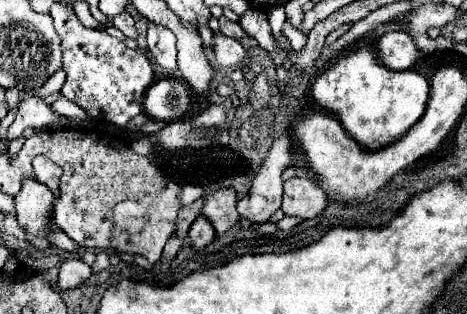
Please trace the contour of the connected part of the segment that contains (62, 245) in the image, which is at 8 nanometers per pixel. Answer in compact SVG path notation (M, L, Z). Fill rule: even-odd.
M24 179L22 191L16 195L16 219L20 227L32 235L44 235L54 247L62 251L76 251L78 245L62 231L52 229L52 191L36 179Z

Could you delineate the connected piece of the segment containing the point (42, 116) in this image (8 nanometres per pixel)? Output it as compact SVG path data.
M24 95L18 105L18 115L14 123L8 127L8 141L14 137L20 137L26 127L50 127L50 125L66 125L66 117L52 111L48 103L44 103L42 97L36 95Z

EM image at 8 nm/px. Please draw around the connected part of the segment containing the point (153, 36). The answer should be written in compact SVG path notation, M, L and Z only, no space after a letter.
M150 23L148 27L148 53L162 69L178 69L176 63L176 37L162 25Z

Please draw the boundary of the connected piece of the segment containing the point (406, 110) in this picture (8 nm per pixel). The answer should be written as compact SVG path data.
M360 41L360 45L338 57L318 79L312 83L312 97L330 115L334 115L342 127L366 149L380 149L412 127L426 109L430 85L424 75L408 71L392 71L380 63L372 45Z

